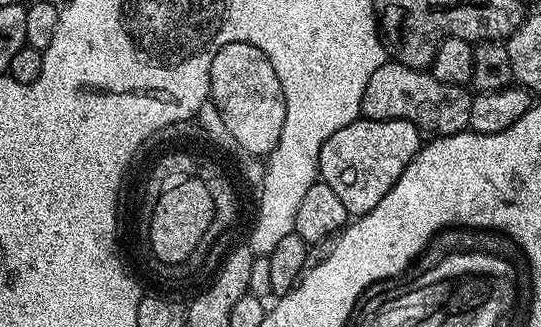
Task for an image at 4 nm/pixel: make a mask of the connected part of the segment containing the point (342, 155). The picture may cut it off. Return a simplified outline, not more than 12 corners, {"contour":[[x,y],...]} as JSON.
{"contour":[[361,116],[322,144],[319,181],[368,214],[421,145],[406,120]]}

